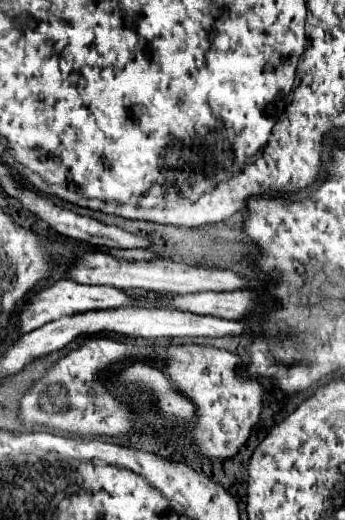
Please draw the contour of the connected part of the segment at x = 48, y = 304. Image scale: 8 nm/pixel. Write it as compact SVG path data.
M64 279L32 295L32 301L26 303L26 309L20 313L18 329L20 333L30 333L42 327L44 323L60 319L62 315L74 315L74 313L96 311L96 309L112 309L112 307L128 307L128 305L134 305L134 295L128 291L108 287L108 285L82 285L82 283L72 283L70 279Z

